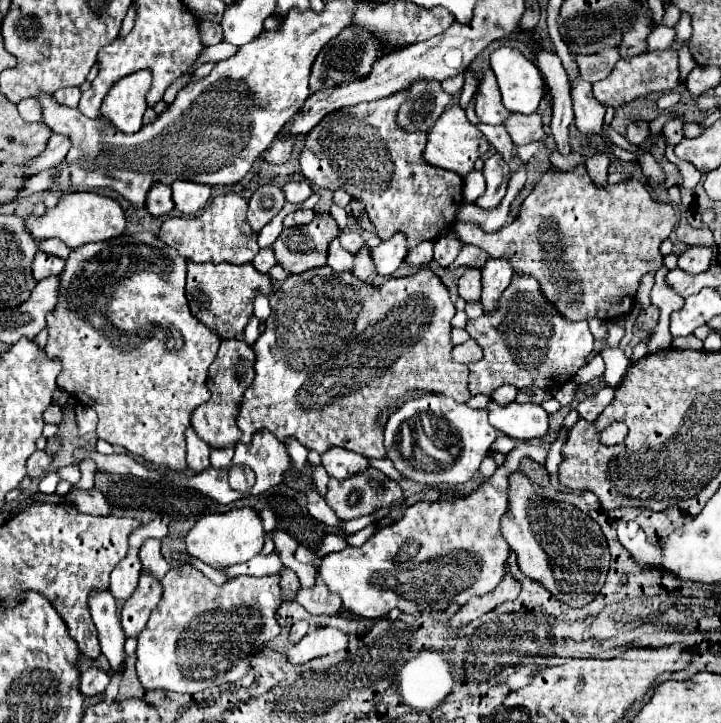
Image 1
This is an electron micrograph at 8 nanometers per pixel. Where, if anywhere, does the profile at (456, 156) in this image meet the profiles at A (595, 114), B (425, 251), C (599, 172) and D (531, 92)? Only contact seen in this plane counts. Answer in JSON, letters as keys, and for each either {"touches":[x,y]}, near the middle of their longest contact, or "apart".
{"A":"apart","B":"apart","C":"apart","D":"apart"}

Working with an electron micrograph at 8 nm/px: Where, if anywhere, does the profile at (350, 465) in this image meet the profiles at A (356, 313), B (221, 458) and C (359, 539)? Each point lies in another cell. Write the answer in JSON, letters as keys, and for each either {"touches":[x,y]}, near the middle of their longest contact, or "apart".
{"A":{"touches":[348,449]},"B":"apart","C":"apart"}

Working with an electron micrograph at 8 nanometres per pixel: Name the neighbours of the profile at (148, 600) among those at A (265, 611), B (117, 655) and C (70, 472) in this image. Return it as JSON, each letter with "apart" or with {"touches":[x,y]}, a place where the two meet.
{"A":{"touches":[153,609]},"B":{"touches":[120,623]},"C":"apart"}

